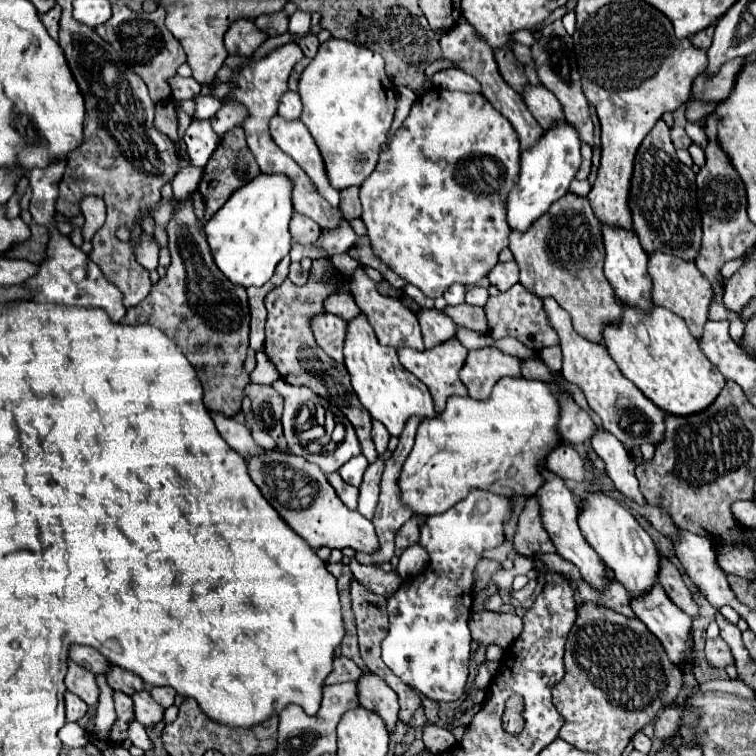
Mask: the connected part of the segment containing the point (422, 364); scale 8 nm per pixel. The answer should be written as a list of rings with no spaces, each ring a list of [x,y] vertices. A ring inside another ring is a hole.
[[[458,339],[446,341],[446,343],[442,343],[442,345],[438,345],[438,347],[430,349],[430,351],[422,351],[422,353],[416,351],[416,349],[408,349],[408,347],[402,347],[398,351],[400,363],[404,367],[408,367],[408,371],[414,377],[418,377],[422,383],[426,383],[426,387],[428,387],[428,391],[430,391],[430,395],[434,399],[436,413],[444,411],[448,397],[452,397],[452,395],[468,395],[468,389],[464,387],[464,383],[460,381],[460,375],[458,375],[464,361],[466,361],[466,353],[468,353],[466,347],[462,347]]]

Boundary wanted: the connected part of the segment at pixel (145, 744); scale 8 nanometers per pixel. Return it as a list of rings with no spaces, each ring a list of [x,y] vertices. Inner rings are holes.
[[[132,721],[132,723],[130,723],[130,727],[128,727],[128,735],[130,735],[132,743],[134,743],[136,747],[140,747],[142,751],[150,751],[150,749],[154,749],[154,743],[150,741],[146,729],[140,727],[138,721]]]

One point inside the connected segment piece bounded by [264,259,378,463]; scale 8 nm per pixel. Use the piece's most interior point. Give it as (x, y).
(290, 344)

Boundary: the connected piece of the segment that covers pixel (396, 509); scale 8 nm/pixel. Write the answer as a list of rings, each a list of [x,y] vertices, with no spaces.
[[[418,417],[408,419],[408,423],[406,423],[406,427],[404,427],[404,431],[402,431],[402,435],[400,435],[398,449],[394,451],[392,459],[388,459],[388,461],[384,463],[384,475],[382,475],[382,483],[380,483],[380,489],[382,489],[382,491],[380,491],[380,501],[378,501],[378,507],[376,507],[376,515],[374,515],[374,519],[372,519],[372,523],[374,523],[374,527],[376,527],[376,533],[378,533],[378,539],[380,539],[380,549],[378,549],[376,553],[372,553],[372,555],[366,555],[366,553],[356,551],[356,559],[358,559],[360,563],[364,563],[364,565],[388,563],[388,561],[392,559],[392,555],[394,555],[394,535],[396,535],[398,529],[414,515],[414,511],[412,511],[410,507],[404,507],[404,505],[400,503],[398,477],[400,477],[400,471],[402,471],[402,465],[404,465],[406,457],[410,455],[410,451],[412,451],[412,447],[414,447],[414,435],[416,435],[418,423],[420,423]]]

